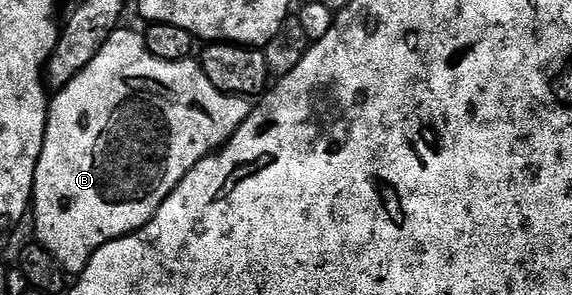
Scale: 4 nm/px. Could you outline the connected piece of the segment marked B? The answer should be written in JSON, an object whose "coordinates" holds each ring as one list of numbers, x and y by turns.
{"coordinates":[[128,27,116,29,111,35,111,39,107,39,107,43,103,43,99,55,95,55,95,59,91,59,91,63,87,63,87,67,67,87,56,90,49,102,47,131,43,139,43,151,39,155,39,163,35,167,35,183,33,184,33,200,31,202,31,221,33,217,33,225,37,228,36,244,42,245,64,267,66,274,82,273,87,267,91,255,95,255,95,251,99,251,99,247,120,237,125,237,129,233,136,233,147,224,159,211,159,207,167,199,167,195,171,195,171,191,175,191,175,187,179,187,182,179,205,157,220,149,222,145,227,144,233,138,235,131,249,118,250,108,250,98,232,97,219,91,215,87,215,83,211,83,211,79,207,79,207,75,196,60,164,61,155,59,155,55,151,55,151,51,147,51,147,43,140,32,132,33]]}

